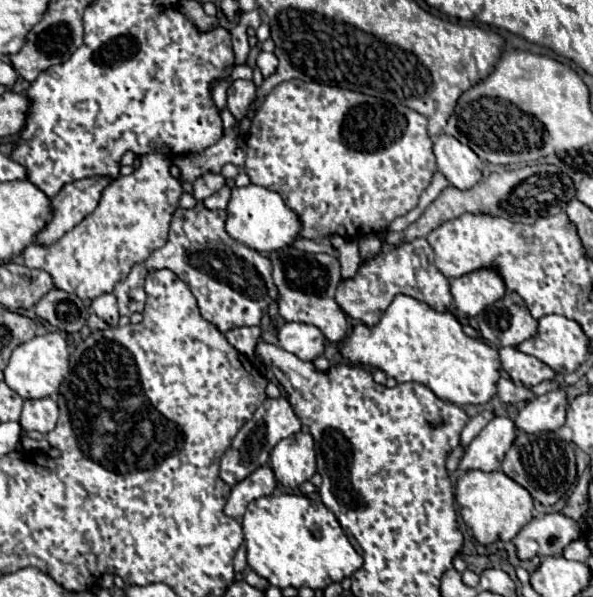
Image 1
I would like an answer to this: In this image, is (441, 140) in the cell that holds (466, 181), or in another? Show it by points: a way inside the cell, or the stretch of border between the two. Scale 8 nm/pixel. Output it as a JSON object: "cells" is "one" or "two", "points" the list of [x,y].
{"cells":"one","points":[[466,178]]}

